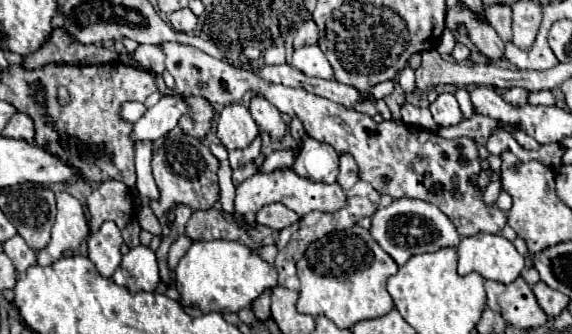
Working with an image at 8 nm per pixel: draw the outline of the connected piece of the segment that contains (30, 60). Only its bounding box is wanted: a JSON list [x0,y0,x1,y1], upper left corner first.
[24,29,96,69]

